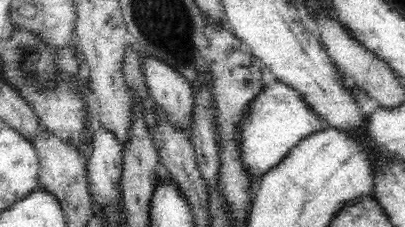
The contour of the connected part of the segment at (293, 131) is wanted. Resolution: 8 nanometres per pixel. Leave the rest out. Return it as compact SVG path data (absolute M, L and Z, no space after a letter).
M272 79L253 102L249 103L249 113L241 123L241 162L250 179L259 179L272 167L276 167L297 143L304 137L324 128L322 118L308 107L308 103L298 97L296 90Z

